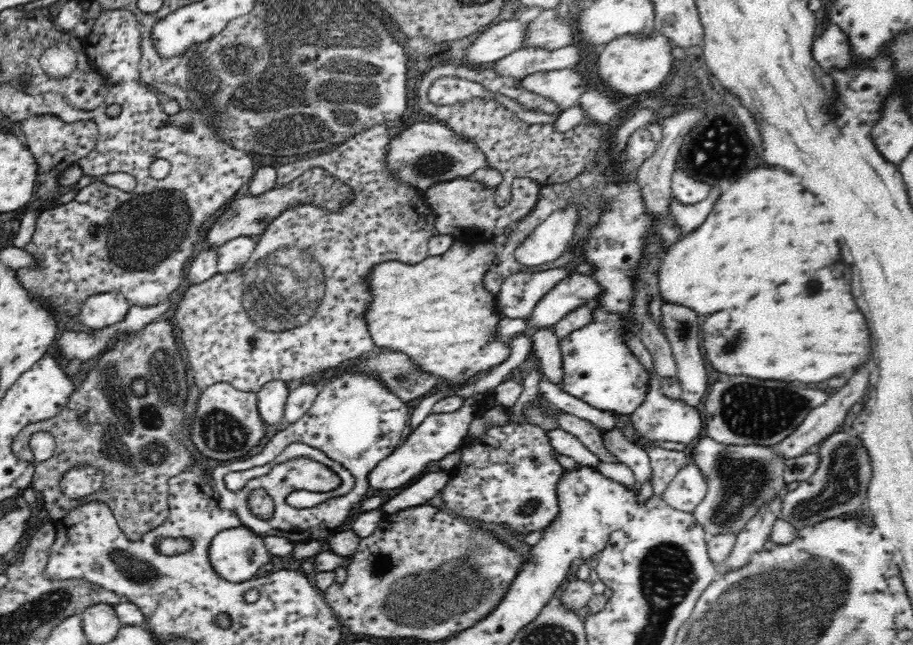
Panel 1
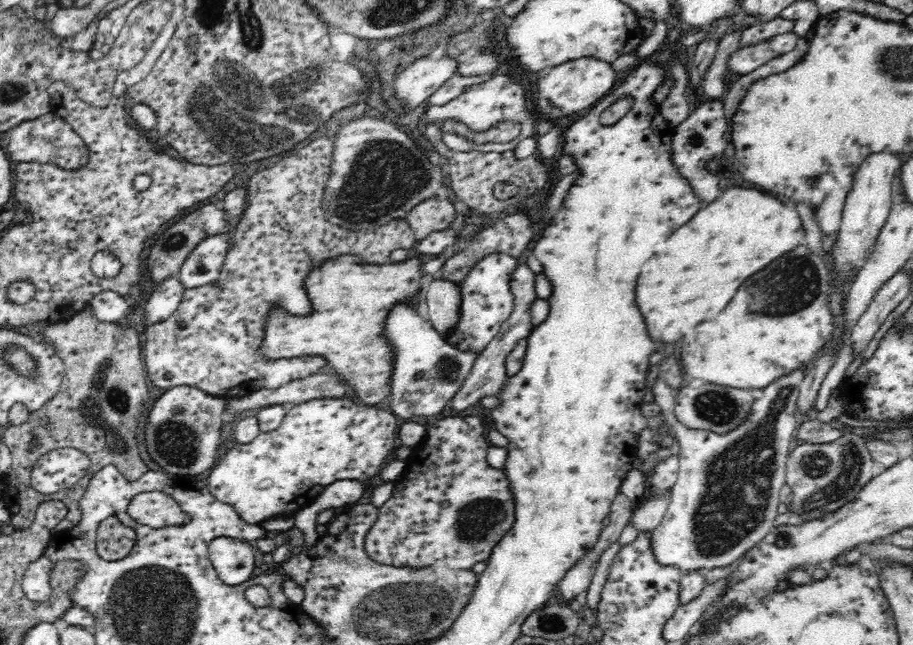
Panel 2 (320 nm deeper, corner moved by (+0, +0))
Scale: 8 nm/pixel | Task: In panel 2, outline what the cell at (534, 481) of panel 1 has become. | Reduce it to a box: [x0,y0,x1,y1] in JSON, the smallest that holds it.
[364,416,516,570]

